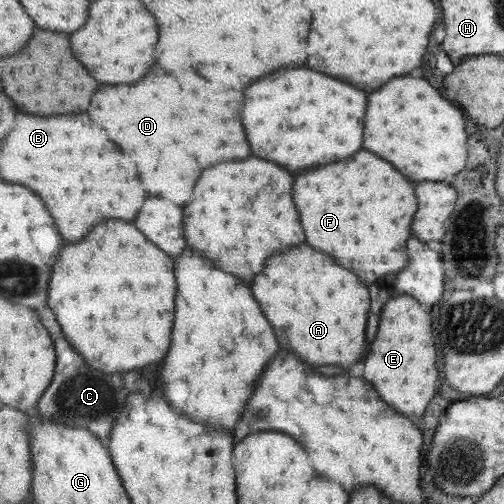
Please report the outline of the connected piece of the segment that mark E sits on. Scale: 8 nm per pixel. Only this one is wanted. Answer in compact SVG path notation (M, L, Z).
M399 296L387 300L379 316L377 336L369 344L369 352L363 360L363 378L371 382L379 398L393 406L399 414L421 416L435 394L435 382L439 376L435 368L435 346L429 314L425 314L413 298Z

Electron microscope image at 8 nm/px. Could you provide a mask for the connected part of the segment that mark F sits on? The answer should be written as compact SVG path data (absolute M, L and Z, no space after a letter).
M365 150L343 162L315 168L293 180L293 202L299 212L307 244L355 272L363 286L377 284L383 274L407 266L405 240L417 208L413 186L393 166Z

